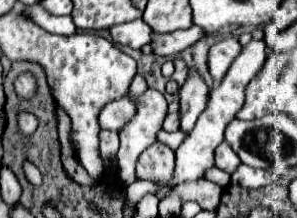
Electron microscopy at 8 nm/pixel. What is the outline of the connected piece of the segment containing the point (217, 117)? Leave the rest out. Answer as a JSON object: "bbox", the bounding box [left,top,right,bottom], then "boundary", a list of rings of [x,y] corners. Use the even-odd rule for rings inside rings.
{"bbox":[171,41,267,185],"boundary":[[[251,41],[249,45],[243,47],[243,51],[239,53],[239,57],[235,59],[235,63],[231,63],[231,69],[227,71],[227,75],[223,77],[221,85],[211,89],[209,95],[209,103],[207,109],[203,111],[203,115],[199,115],[195,129],[187,135],[187,139],[181,143],[181,147],[175,151],[175,177],[171,181],[171,185],[183,183],[183,181],[195,181],[195,179],[203,179],[205,173],[209,169],[215,167],[215,147],[223,141],[223,131],[227,127],[227,123],[237,115],[237,111],[241,109],[243,101],[245,101],[245,89],[249,85],[249,81],[263,69],[263,63],[267,59],[267,45],[265,41]]]}

